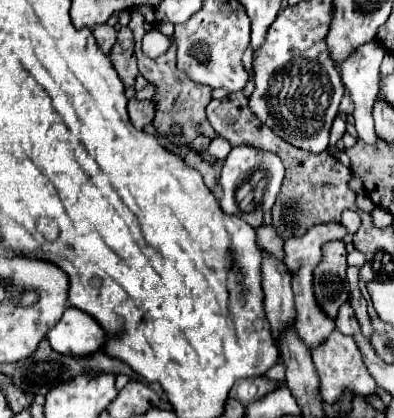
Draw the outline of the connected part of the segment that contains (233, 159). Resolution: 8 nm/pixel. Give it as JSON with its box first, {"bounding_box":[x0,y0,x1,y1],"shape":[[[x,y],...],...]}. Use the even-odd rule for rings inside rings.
{"bounding_box":[220,145,284,227],"shape":[[[236,145],[236,147],[232,147],[232,151],[226,157],[224,167],[222,167],[220,207],[224,209],[224,213],[238,215],[248,225],[260,227],[264,211],[268,211],[274,205],[274,199],[280,191],[282,179],[284,179],[284,165],[278,155],[250,147],[250,145]]]}

